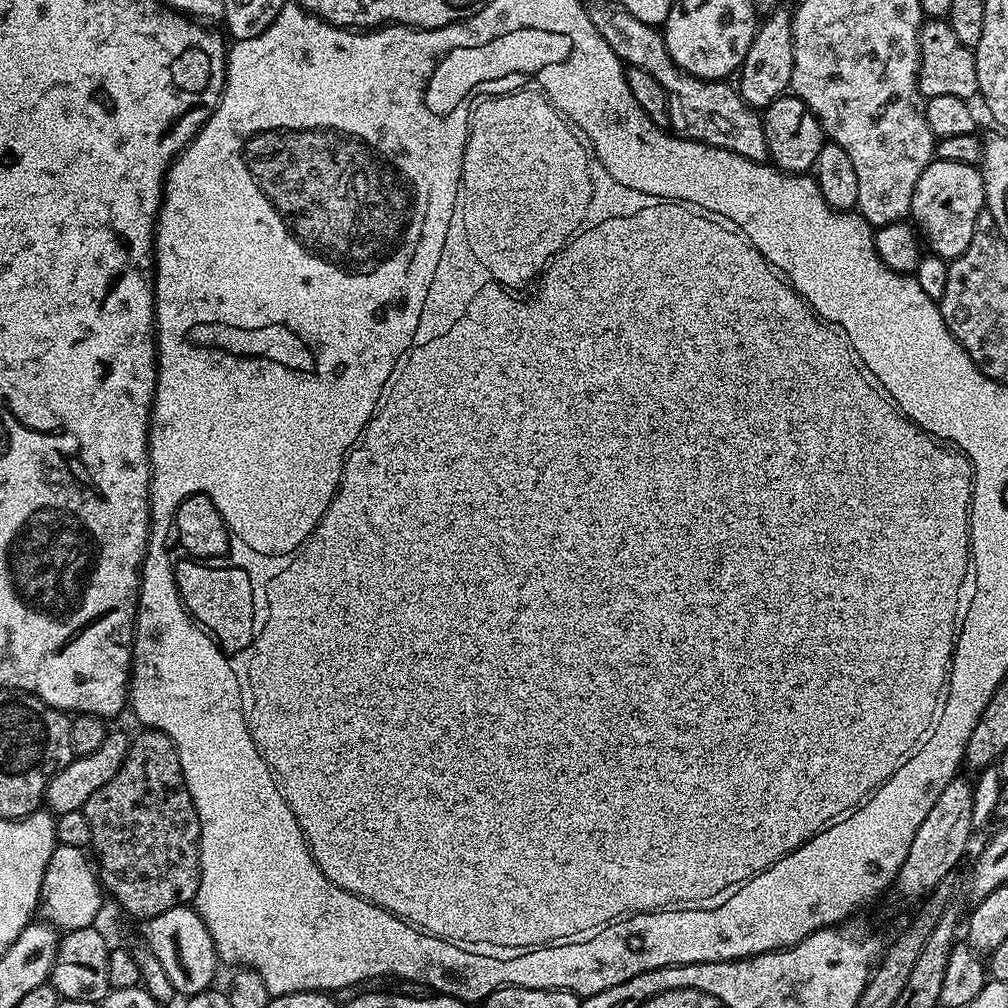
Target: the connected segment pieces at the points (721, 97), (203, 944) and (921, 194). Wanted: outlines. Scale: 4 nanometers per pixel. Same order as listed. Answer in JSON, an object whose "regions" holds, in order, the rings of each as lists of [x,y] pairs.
{"regions":[[[[614,2],[591,5],[588,8],[588,17],[590,22],[594,22],[594,30],[602,34],[605,49],[611,55],[613,52],[617,61],[625,60],[628,68],[641,68],[658,78],[662,90],[666,90],[670,128],[675,135],[686,140],[700,140],[703,144],[721,148],[724,152],[745,156],[749,161],[768,160],[761,113],[751,108],[733,85],[731,88],[731,83],[703,80],[683,72],[670,58],[663,35],[653,25],[634,18],[634,14],[618,7]]],[[[195,907],[166,910],[152,920],[143,921],[142,928],[143,938],[153,948],[154,958],[162,962],[162,970],[166,970],[166,978],[170,978],[173,993],[180,995],[181,992],[181,997],[187,998],[213,987],[212,979],[218,969],[214,938],[210,938],[210,930],[206,930],[206,922],[202,922]]],[[[933,159],[926,170],[922,170],[922,178],[918,178],[910,216],[916,219],[914,224],[923,243],[932,247],[929,248],[931,255],[951,262],[970,246],[974,222],[985,208],[984,177],[977,165]]]]}

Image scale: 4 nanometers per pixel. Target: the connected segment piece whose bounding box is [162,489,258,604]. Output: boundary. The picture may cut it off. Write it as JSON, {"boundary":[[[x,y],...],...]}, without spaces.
{"boundary":[[[205,489],[190,490],[180,500],[173,520],[166,528],[166,536],[162,539],[162,551],[172,561],[172,582],[180,581],[180,564],[200,564],[200,568],[212,568],[212,572],[244,572],[244,580],[248,580],[248,604],[253,604],[258,586],[248,576],[248,560],[232,560],[232,532],[228,531],[220,508],[214,506],[214,498]]]}

